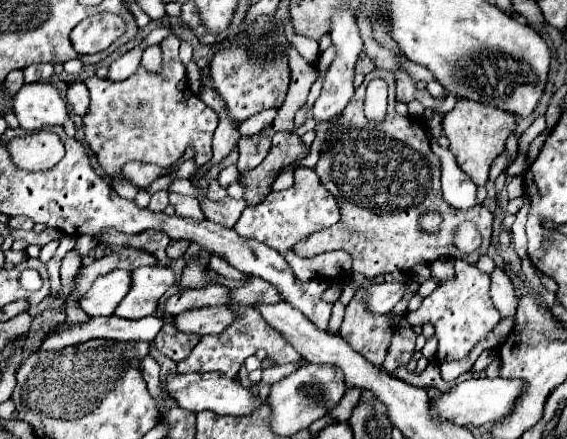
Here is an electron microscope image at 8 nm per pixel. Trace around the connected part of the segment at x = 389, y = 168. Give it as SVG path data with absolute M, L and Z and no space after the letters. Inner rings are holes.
M374 70L374 72L366 74L366 80L356 88L352 100L342 110L342 114L336 118L336 122L330 120L330 126L328 126L328 132L326 132L326 138L322 144L320 160L316 164L316 174L320 176L320 182L328 188L328 192L338 200L342 218L338 224L334 224L326 230L314 232L314 234L310 234L310 238L304 238L302 242L298 242L298 246L294 246L294 252L302 258L312 258L316 254L330 252L330 250L346 250L352 256L352 272L360 272L370 280L380 276L382 272L396 272L396 270L410 272L414 266L432 264L440 256L466 258L452 244L456 226L464 220L472 220L478 224L478 230L484 240L480 246L482 256L486 254L486 250L490 246L490 238L492 238L492 212L486 206L472 206L468 210L456 210L444 202L442 190L440 190L440 160L430 150L430 140L426 138L424 126L416 124L410 118L398 116L392 110L396 104L394 82L396 82L394 72L390 72L390 70ZM376 76L386 78L390 84L388 114L386 114L386 120L378 122L378 124L364 116L364 90L366 90L366 84ZM432 210L442 216L442 222L440 222L440 230L436 234L426 234L424 230L416 228L416 218L420 214L432 212Z

